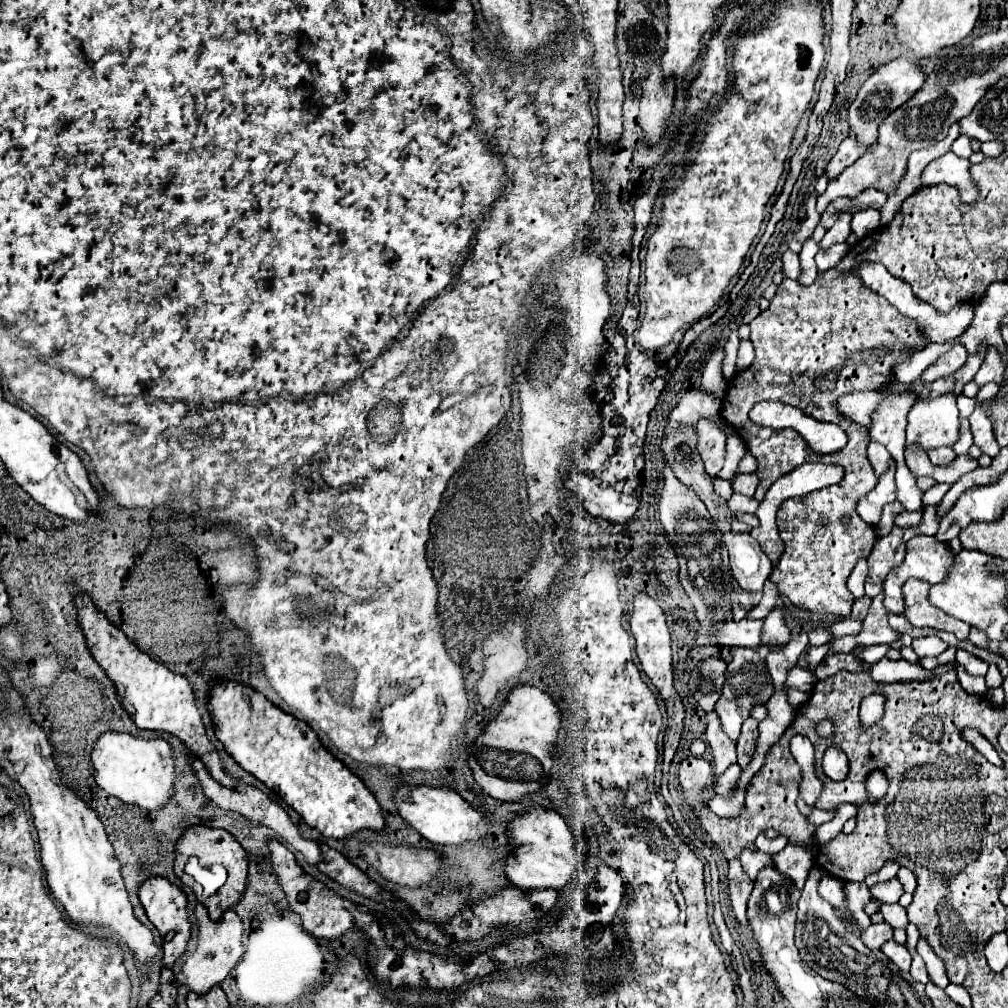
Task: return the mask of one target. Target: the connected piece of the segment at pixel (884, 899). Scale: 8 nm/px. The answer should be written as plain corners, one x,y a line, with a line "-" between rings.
891,879
891,881
887,881
887,883
875,885
875,887
871,889
871,893
873,893
873,897
875,897
877,901
881,901
881,903
897,903
899,897
903,895
903,887
899,885
897,879

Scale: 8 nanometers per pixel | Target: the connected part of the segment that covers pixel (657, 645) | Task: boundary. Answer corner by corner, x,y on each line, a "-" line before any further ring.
639,593
635,597
633,603
633,613
631,613
631,633
635,635
637,641
637,655
641,661
641,669
645,671
645,675
649,677
649,681
655,685
655,689
659,691
661,699
665,701
667,707
667,715
669,715
669,729
667,729
667,741
677,741
683,733
683,721
685,721
685,707
681,697
675,691
673,685
673,667
671,667
671,637
669,637
669,629
665,625
665,617
663,617
663,609
651,601
651,597
647,597
645,593

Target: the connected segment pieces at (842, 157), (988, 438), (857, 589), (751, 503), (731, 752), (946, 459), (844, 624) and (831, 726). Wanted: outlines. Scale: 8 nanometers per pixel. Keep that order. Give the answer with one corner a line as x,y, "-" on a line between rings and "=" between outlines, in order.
849,135
837,149
837,153
833,155
833,159
827,165
827,175
829,179
833,179
837,173
841,173
845,167
849,167
853,161
857,161
857,155
865,153
865,149
861,149
861,143
857,141
855,135
=
975,411
969,417
969,423
971,433
973,433
973,443
983,453
987,453
989,457
995,457
999,453
999,445
997,445
997,439
995,439
995,433
993,433
993,425
985,417
985,413
983,411
=
859,559
853,573
849,575
847,579
847,589
853,593
855,599
863,597
865,591
863,591
863,585
865,585
865,577
867,577
867,559
=
733,495
727,503
729,503
729,507
734,514
737,512
753,514
759,507
758,501
749,499
745,495
=
709,715
705,737
713,751
715,777
719,777
731,763
735,763
735,743
721,731
721,719
717,715
=
940,447
928,452
931,462
935,465
943,466
949,464
956,458
951,447
=
843,619
835,625
829,627
833,637
843,637
843,635
857,635
861,629
863,629
863,621
857,621
857,619
=
821,719
821,721
817,723
815,731
817,731
817,735
819,735
821,739
831,739
831,737
835,735
835,723
833,723
831,719

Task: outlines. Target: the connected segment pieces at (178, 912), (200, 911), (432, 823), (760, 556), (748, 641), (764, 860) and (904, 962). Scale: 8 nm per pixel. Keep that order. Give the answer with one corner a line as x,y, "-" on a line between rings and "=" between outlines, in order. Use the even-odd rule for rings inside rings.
153,877
141,885
139,899
149,915
149,921
159,929
161,937
165,939
163,941
163,965
167,969
171,969
171,965
185,953
187,941
191,937
191,923
189,923
189,915
187,915
187,897
179,887
171,885
167,879
=
197,905
195,909
195,917
199,923
199,943
197,949
191,957
187,957
185,965
183,965
183,973
187,977
187,985
191,991
195,991
197,995
203,995
207,991
211,991
215,985
219,985
233,967
237,967
237,963
241,961
245,947
243,947
243,923
237,917
237,913
233,909
229,909
217,923
209,919
207,909
203,905
=
399,787
395,793
395,803
399,809
399,815
415,829
419,831
427,841
433,845
449,845
459,847
467,843
481,843
489,835
489,827
481,813
477,813
459,793
445,789
445,787
=
725,533
723,543
729,551
729,567
745,591
761,591
771,575
771,561
749,533
=
741,619
739,623
727,621
719,625
717,631
717,641
721,645
731,645
731,647
761,649
765,647
761,637
763,637
763,621
753,621
753,619
=
745,851
745,853
741,853
741,865
743,865
743,871
749,875
749,879
755,881
757,873
771,865
771,855
765,855
761,851
757,851
757,853
=
887,941
883,947
881,947
881,951
901,969
901,971
909,971
909,967
911,967
911,953
907,951
907,947
905,945
899,945
897,941

